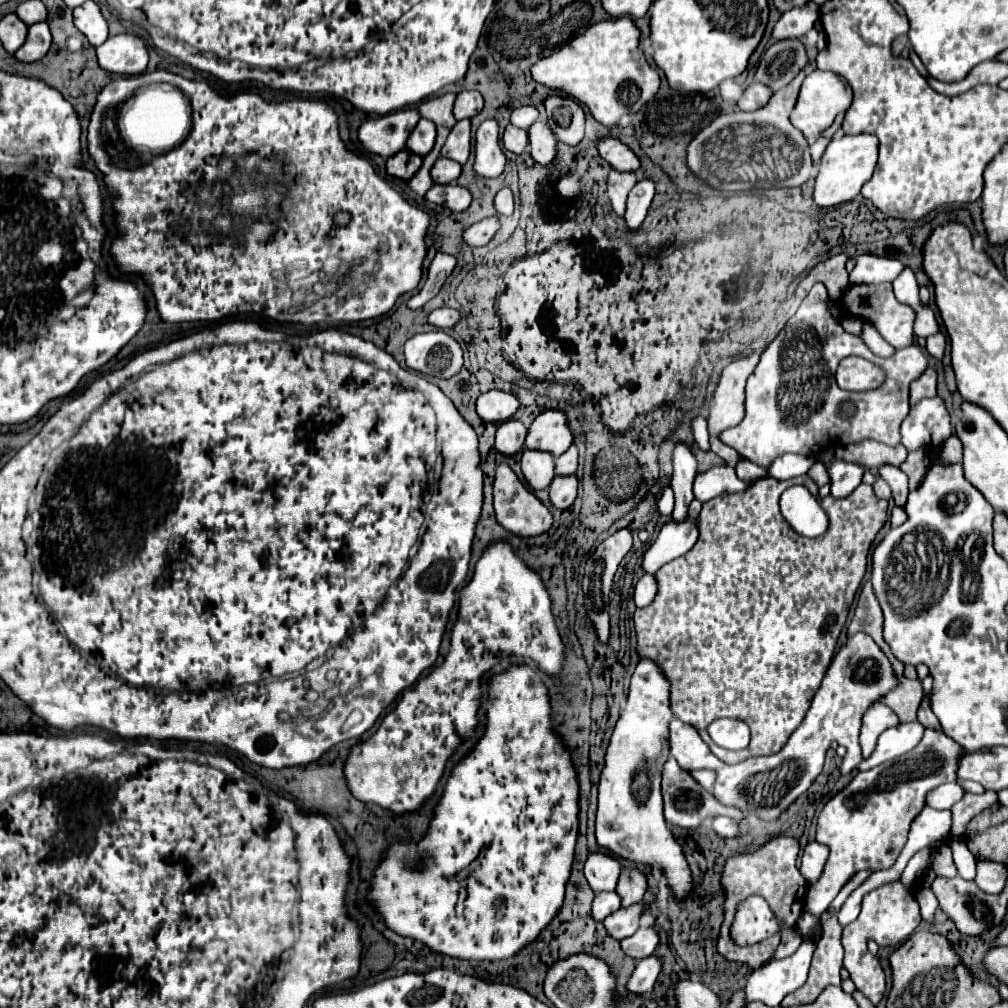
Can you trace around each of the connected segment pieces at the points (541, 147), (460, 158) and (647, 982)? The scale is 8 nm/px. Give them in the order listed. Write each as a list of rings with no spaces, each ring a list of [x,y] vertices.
[[[536,121],[528,129],[528,153],[540,165],[548,165],[554,159],[556,143],[558,143],[556,137],[552,135],[552,131],[542,121]]]
[[[462,119],[450,129],[450,135],[448,135],[440,155],[456,161],[460,165],[464,165],[468,161],[468,155],[470,155],[470,119]]]
[[[646,957],[646,959],[640,959],[626,983],[626,989],[634,995],[646,995],[652,991],[654,983],[656,983],[656,977],[660,973],[660,961],[656,957]]]

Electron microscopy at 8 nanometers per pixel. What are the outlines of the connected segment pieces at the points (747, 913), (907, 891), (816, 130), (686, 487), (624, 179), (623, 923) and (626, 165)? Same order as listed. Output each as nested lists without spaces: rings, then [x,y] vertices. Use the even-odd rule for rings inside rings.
[[[748,897],[740,903],[731,927],[731,937],[737,945],[756,944],[778,931],[778,921],[762,897]]]
[[[900,879],[890,881],[874,891],[870,891],[864,895],[862,899],[860,915],[856,921],[852,921],[850,925],[844,927],[842,931],[842,947],[844,947],[844,967],[850,973],[850,979],[854,981],[856,989],[862,991],[874,1005],[882,999],[884,989],[886,989],[886,979],[884,979],[884,971],[878,958],[871,954],[866,941],[874,939],[878,945],[886,947],[886,945],[900,945],[904,943],[904,939],[908,939],[920,925],[922,915],[920,915],[920,907],[916,901],[916,889],[918,885],[904,885]]]
[[[814,69],[806,75],[802,87],[800,87],[800,93],[798,93],[798,101],[794,105],[794,113],[790,115],[790,119],[794,119],[794,127],[798,131],[804,133],[804,137],[816,137],[820,135],[826,127],[832,125],[834,117],[838,113],[844,113],[848,109],[848,105],[852,103],[852,89],[850,85],[836,73],[830,73],[830,71],[820,71],[820,69]]]
[[[678,441],[674,447],[672,465],[674,465],[674,471],[672,471],[670,487],[676,495],[676,507],[674,507],[672,519],[684,519],[688,503],[694,499],[692,483],[694,483],[694,477],[698,475],[698,461],[696,461],[694,453],[690,451],[690,447],[686,447],[682,441]]]
[[[610,171],[610,175],[608,175],[608,197],[610,197],[610,207],[618,217],[624,215],[626,197],[628,197],[630,189],[638,183],[638,179],[640,179],[640,173]]]
[[[636,903],[628,909],[618,909],[616,913],[608,915],[604,919],[604,927],[606,927],[608,935],[622,941],[622,939],[630,937],[632,933],[636,933],[638,921],[640,921],[640,911],[642,911],[642,903]]]
[[[612,137],[600,139],[598,151],[616,171],[638,171],[640,169],[638,157],[630,151],[628,145],[620,143],[618,139],[612,139]]]

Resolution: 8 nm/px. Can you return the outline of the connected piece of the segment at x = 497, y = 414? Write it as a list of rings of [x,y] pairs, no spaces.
[[[488,391],[476,399],[476,411],[484,421],[510,419],[518,409],[518,399],[506,391]]]

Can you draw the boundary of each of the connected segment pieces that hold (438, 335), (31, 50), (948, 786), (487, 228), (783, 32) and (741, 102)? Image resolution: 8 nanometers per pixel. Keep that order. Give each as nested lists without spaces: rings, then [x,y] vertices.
[[[444,331],[416,333],[404,343],[406,365],[412,371],[450,379],[462,367],[462,349],[454,337]]]
[[[46,21],[34,23],[28,29],[28,37],[26,37],[24,45],[14,53],[14,57],[18,61],[24,61],[24,63],[38,61],[38,59],[42,59],[48,53],[50,43],[52,43],[52,35],[50,35],[48,23]]]
[[[944,783],[928,793],[928,805],[934,809],[950,809],[956,801],[964,797],[964,787],[958,783]]]
[[[488,217],[488,219],[482,219],[482,221],[474,223],[474,225],[470,225],[464,231],[462,239],[470,247],[480,247],[480,245],[486,245],[494,237],[496,229],[498,229],[498,219],[496,217]]]
[[[808,1],[800,9],[790,9],[790,11],[782,13],[782,17],[774,23],[772,39],[780,41],[780,39],[802,37],[812,29],[812,25],[814,25],[814,21],[818,21],[818,17],[820,17],[820,9],[814,1]]]
[[[750,83],[744,89],[744,93],[742,93],[742,97],[738,99],[736,105],[738,105],[740,111],[754,111],[754,109],[760,109],[762,105],[766,105],[770,95],[772,95],[772,91],[766,85],[762,85],[762,83]]]

